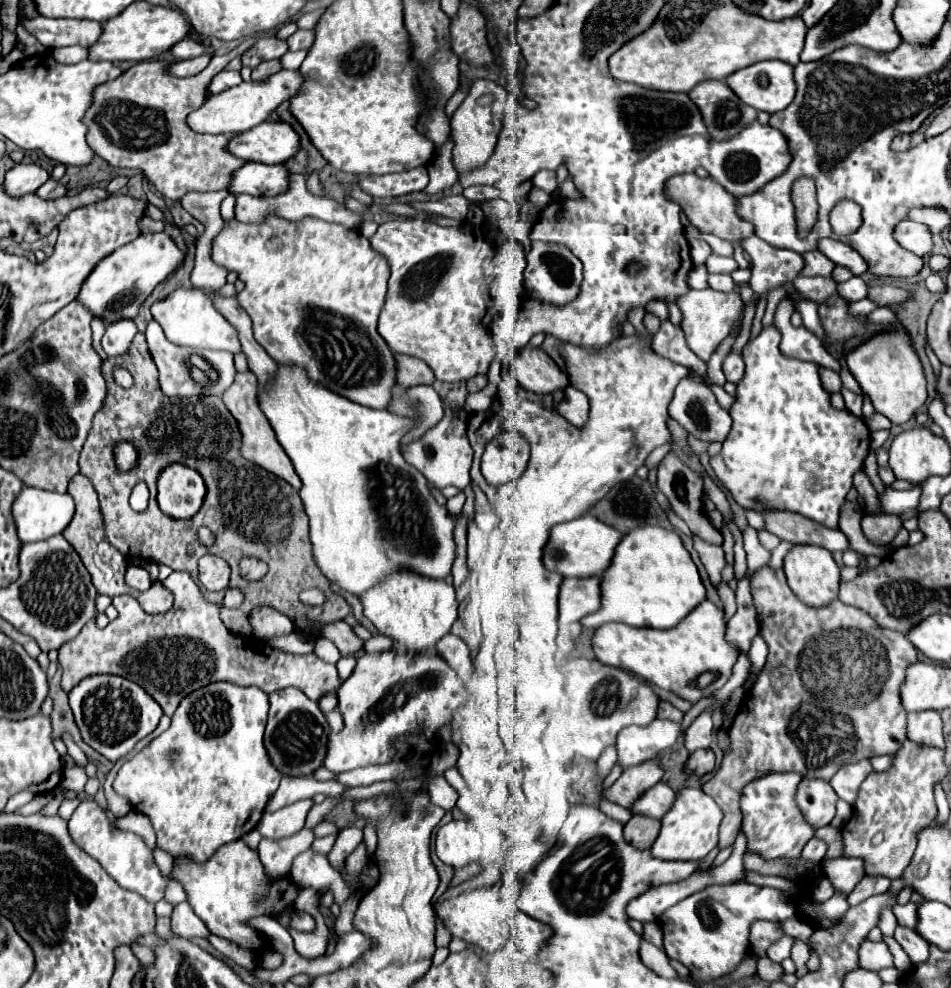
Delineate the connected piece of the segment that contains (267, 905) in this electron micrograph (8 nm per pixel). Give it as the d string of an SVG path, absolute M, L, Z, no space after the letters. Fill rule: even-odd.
M234 841L230 845L224 845L206 863L194 863L192 859L186 859L186 857L174 859L172 879L184 887L184 891L188 895L188 903L192 905L196 915L204 919L210 933L226 937L242 947L252 945L246 949L256 949L256 947L260 949L264 945L264 939L252 927L248 927L244 921L254 915L278 917L288 905L294 903L294 899L300 891L288 879L268 881L268 877L264 875L264 867L258 859L258 853L248 849L244 845L244 841ZM260 895L266 895L266 901L256 905Z

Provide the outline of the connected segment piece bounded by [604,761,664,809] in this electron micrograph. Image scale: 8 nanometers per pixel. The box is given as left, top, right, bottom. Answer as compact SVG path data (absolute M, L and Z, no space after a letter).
M644 761L644 765L634 765L624 769L616 783L604 791L604 797L630 809L632 803L652 785L656 785L664 775L658 761Z

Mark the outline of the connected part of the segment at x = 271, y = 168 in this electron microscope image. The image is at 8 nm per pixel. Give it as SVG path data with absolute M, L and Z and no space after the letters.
M246 163L232 171L228 193L240 195L278 195L286 189L288 171L284 165Z

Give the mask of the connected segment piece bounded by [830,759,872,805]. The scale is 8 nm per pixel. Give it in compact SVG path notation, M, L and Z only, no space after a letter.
M868 759L860 761L860 763L852 763L852 765L844 765L844 769L838 769L836 777L832 777L830 785L836 791L836 795L840 799L844 799L846 803L854 803L856 795L858 795L858 787L860 783L866 779L866 775L872 771Z

